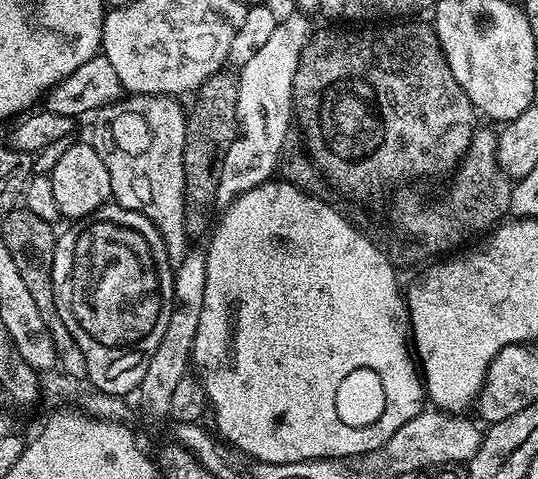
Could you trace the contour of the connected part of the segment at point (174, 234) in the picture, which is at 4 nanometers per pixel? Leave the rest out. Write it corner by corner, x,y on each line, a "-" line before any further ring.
182,103
176,106
175,112
183,113
173,114
179,118
179,132
173,134
175,146
171,144
169,150
161,150
157,146
143,160
127,160
125,156
117,152
105,150
109,148
109,144
98,144
95,149
101,162
105,162
105,170
109,170
114,203
122,204
129,210
141,213
153,222
153,226
157,226
157,230
163,236
163,241
167,243
167,253
171,263
176,266
186,258
189,251
189,239
185,232
185,174
182,168
189,116

